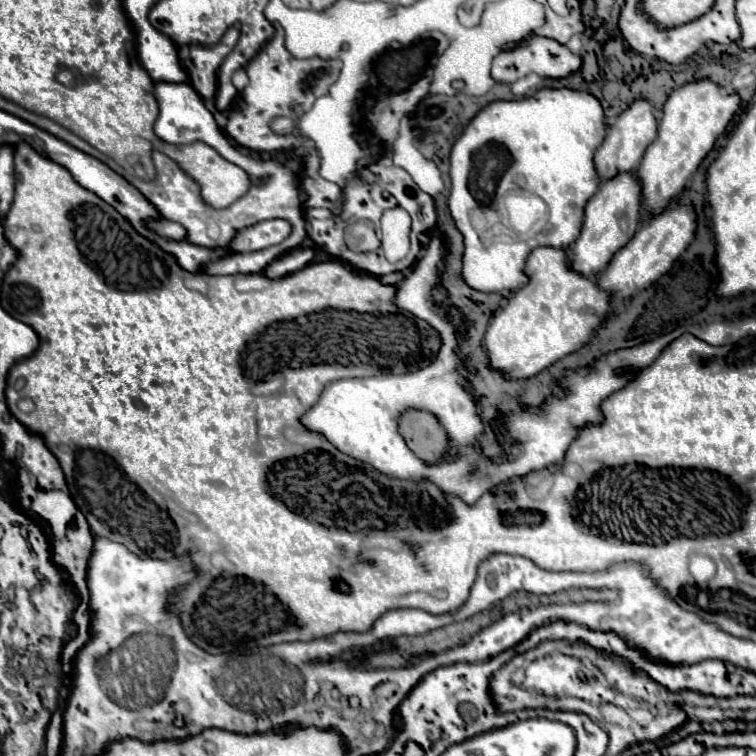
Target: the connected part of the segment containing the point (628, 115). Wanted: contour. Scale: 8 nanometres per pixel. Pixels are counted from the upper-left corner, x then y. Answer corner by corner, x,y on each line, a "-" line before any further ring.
635,99
615,119
615,123
607,131
607,137
605,137
603,145
595,151
595,167
599,171
599,177
605,181
605,179
611,179
617,173
637,169
647,145
655,139
655,135
657,135
657,119
653,115
653,105
647,99

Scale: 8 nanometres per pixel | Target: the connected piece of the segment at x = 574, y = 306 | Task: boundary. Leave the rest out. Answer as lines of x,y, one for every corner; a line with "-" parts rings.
553,247
533,249
533,253
527,259
525,273
529,275
529,283
513,293
507,307
495,313
485,333
485,347
491,355
491,367
503,371
507,379
531,377
541,369
549,367
551,363
555,363
557,359
581,349
601,329
603,319
609,313
609,293
605,293
605,289
597,289
595,279
581,277
581,273
573,273
573,269
569,269
567,249

